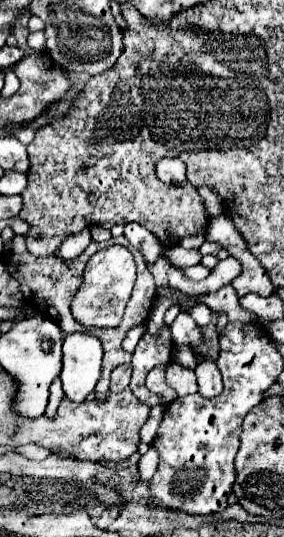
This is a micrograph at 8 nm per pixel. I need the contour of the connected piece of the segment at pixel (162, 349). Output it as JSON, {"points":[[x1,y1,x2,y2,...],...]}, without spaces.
{"points":[[163,325,157,335,151,335,145,331,143,339,137,343,137,349,133,353,133,377,131,377,131,391,137,395,141,403,147,403,149,407,165,405,163,397,157,393,151,393,145,387,145,375,159,365,167,365,173,359,173,339,169,325]]}

